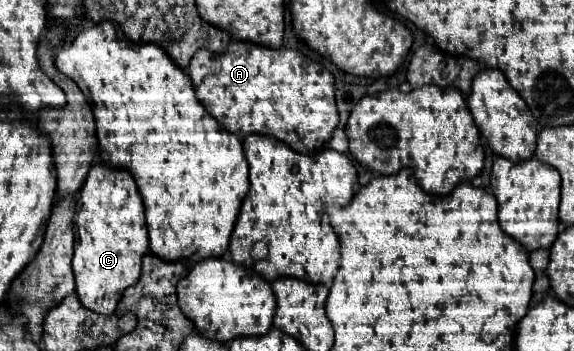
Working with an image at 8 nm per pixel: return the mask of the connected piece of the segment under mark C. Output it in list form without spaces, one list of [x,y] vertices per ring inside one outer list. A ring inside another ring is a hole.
[[[95,163],[89,169],[87,181],[79,191],[75,209],[75,293],[87,309],[97,313],[113,313],[119,297],[129,285],[135,285],[141,275],[141,259],[149,249],[145,205],[127,169]]]

